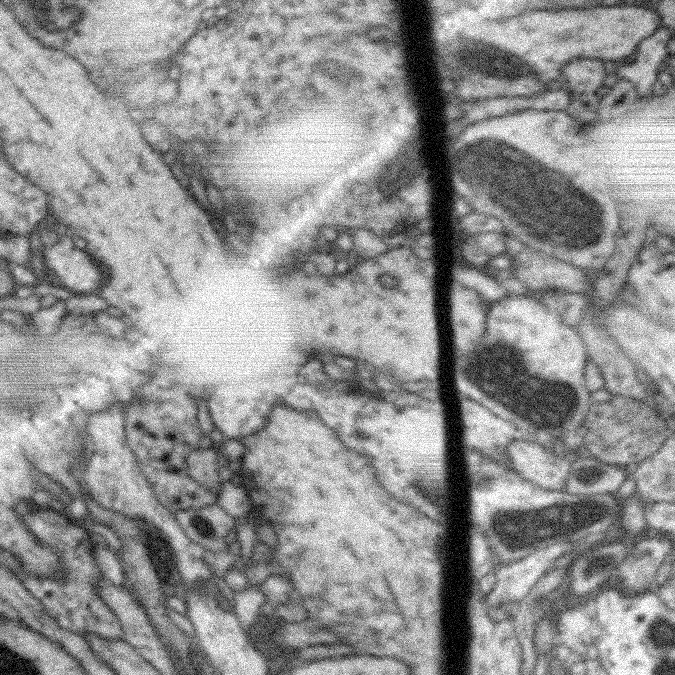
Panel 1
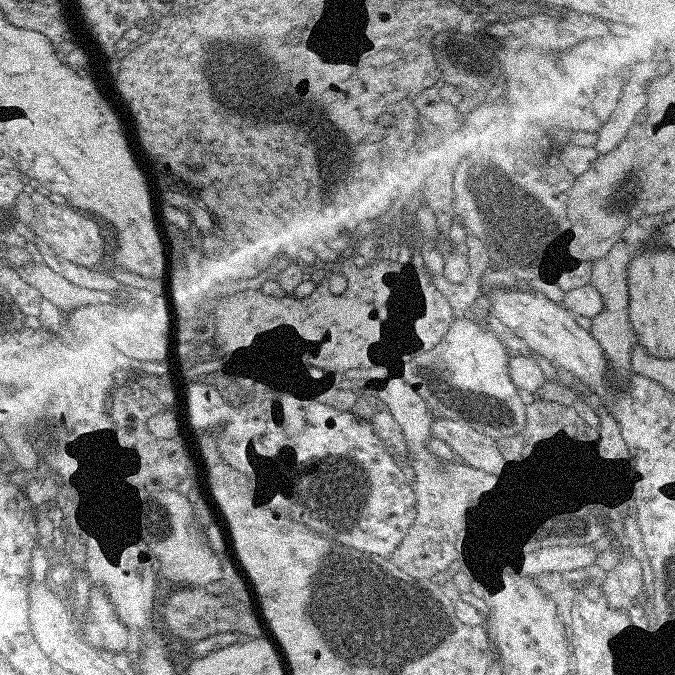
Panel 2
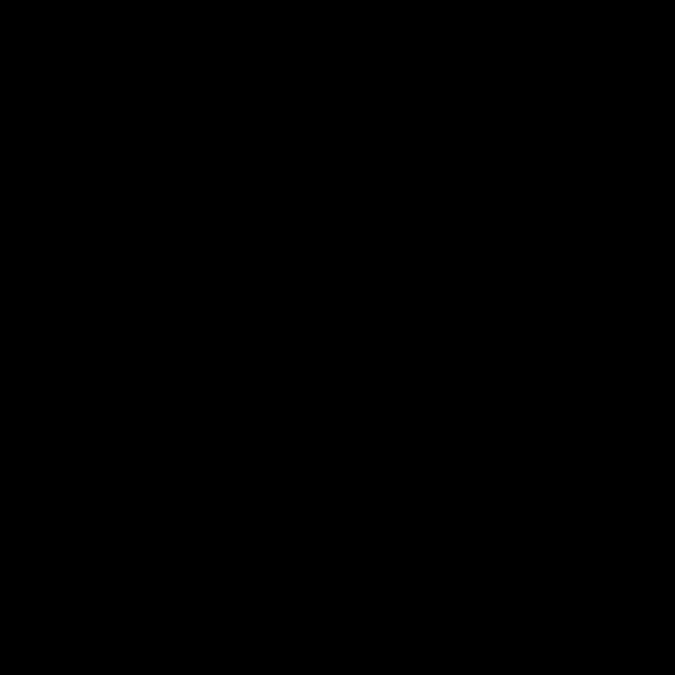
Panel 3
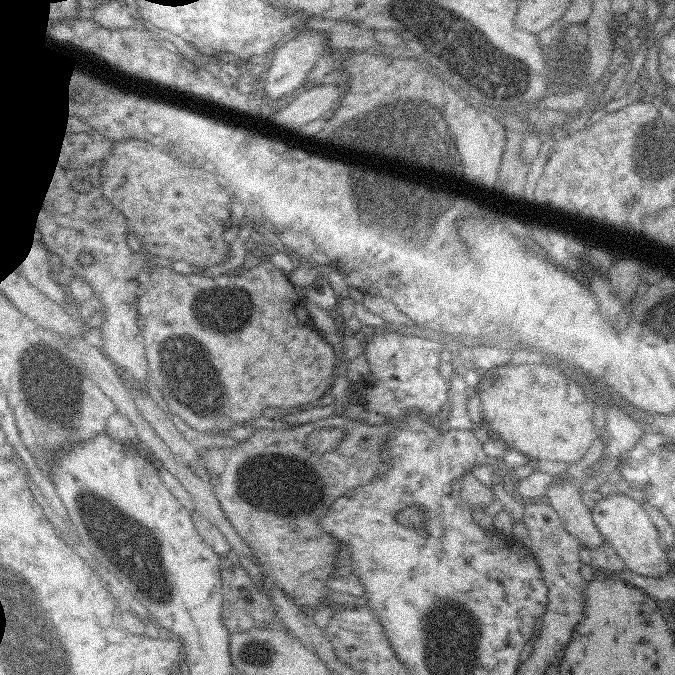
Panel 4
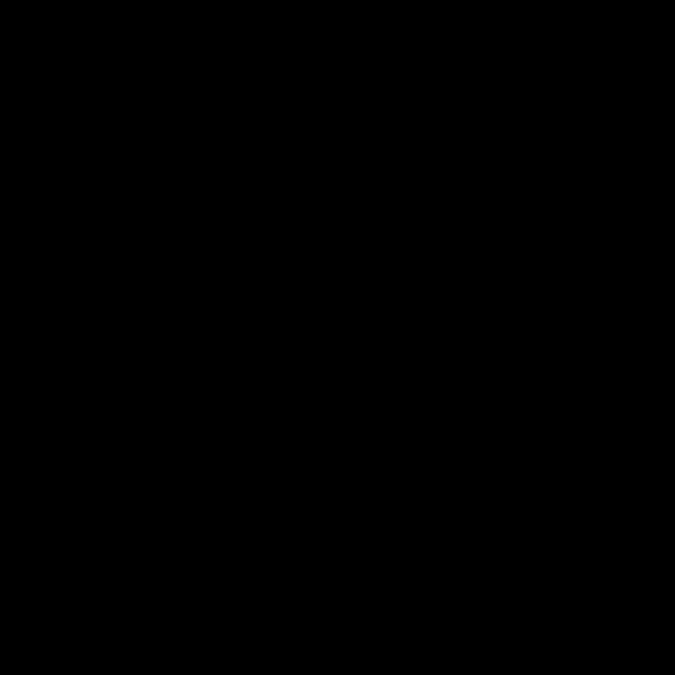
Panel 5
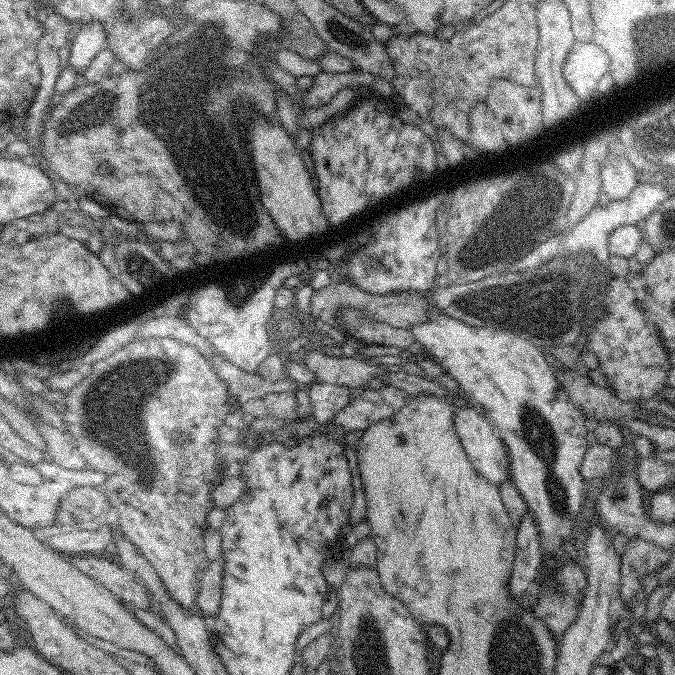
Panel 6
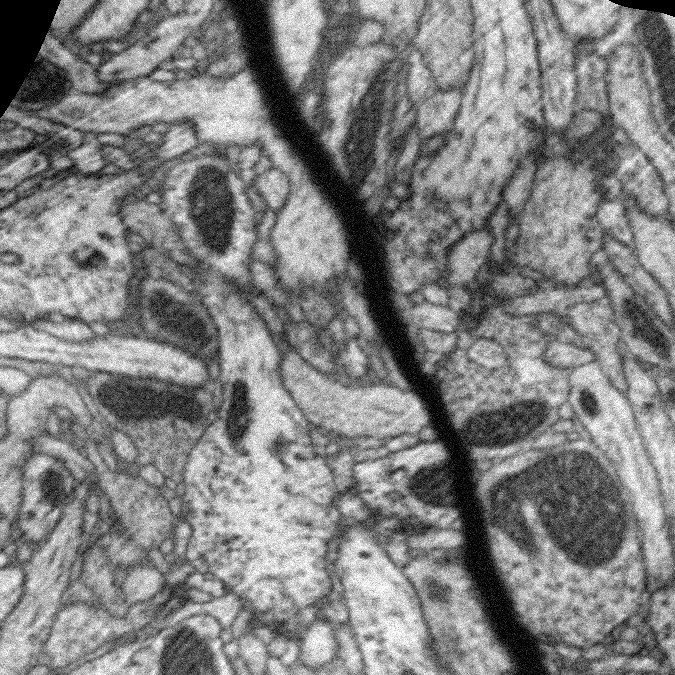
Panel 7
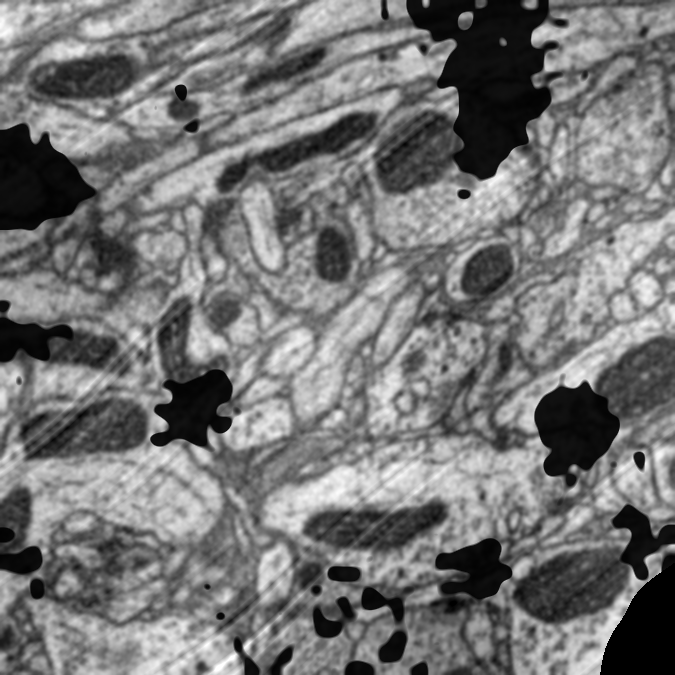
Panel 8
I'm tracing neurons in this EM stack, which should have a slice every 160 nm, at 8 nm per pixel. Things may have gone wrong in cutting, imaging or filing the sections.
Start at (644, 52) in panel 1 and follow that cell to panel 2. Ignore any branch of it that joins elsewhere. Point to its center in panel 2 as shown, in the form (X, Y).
(613, 133)

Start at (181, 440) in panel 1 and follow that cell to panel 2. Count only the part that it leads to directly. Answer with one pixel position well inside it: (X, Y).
(146, 462)

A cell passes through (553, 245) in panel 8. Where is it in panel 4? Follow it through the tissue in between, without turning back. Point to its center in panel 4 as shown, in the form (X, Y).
(177, 209)

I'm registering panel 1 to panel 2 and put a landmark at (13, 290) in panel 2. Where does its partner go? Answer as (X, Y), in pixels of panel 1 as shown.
(28, 332)

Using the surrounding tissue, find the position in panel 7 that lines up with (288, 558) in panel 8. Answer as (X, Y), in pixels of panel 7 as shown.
(216, 394)

